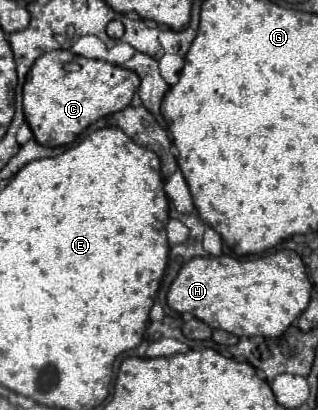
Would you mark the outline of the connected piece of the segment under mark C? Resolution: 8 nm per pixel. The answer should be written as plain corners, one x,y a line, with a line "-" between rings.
70,50
42,54
24,84
24,116
36,140
44,146
72,144
100,116
108,116
130,104
140,86
138,74
106,60
90,60

